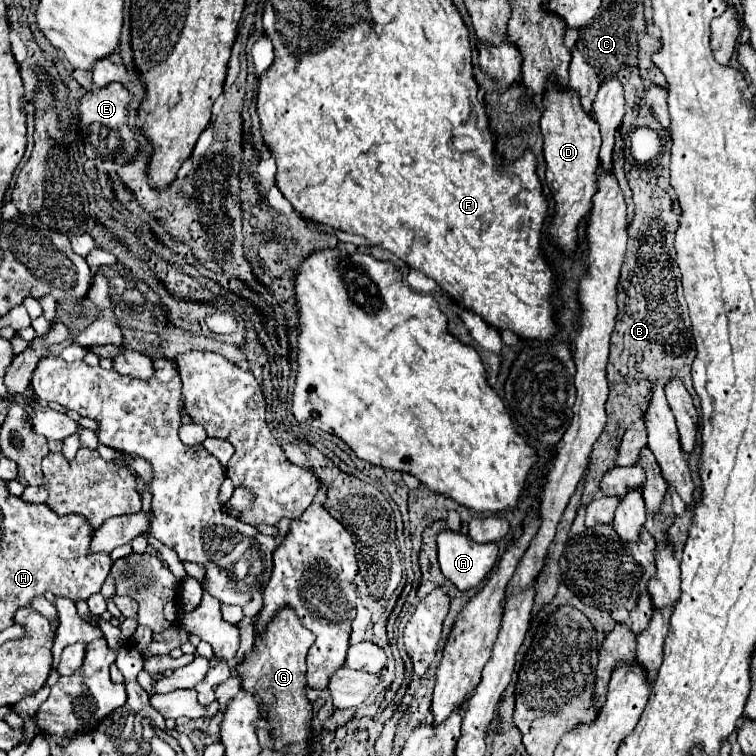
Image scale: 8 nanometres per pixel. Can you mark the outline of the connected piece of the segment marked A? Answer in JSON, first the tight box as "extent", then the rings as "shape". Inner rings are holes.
{"extent":[437,531,499,591],"shape":[[[445,531],[437,537],[437,551],[443,575],[459,591],[477,587],[499,559],[497,543],[481,545],[455,531]]]}

